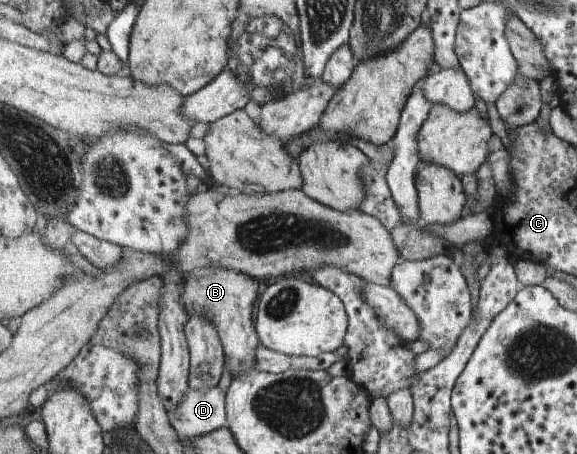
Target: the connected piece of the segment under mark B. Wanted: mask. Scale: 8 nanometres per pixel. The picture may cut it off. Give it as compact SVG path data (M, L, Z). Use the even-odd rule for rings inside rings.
M196 269L183 281L185 310L193 314L205 314L216 326L226 353L226 365L235 379L242 371L255 368L260 337L253 323L253 307L259 297L259 281L233 270Z

